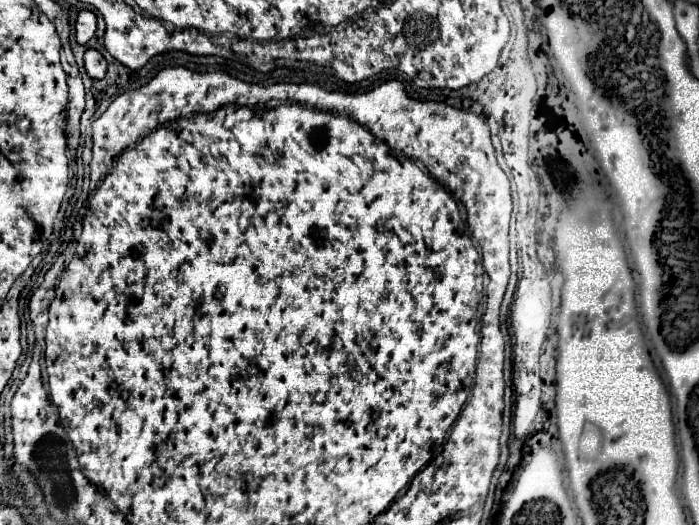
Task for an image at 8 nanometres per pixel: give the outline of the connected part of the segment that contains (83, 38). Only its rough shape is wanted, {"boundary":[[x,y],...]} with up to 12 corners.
{"boundary":[[79,11],[77,43],[85,45],[97,29],[95,13]]}

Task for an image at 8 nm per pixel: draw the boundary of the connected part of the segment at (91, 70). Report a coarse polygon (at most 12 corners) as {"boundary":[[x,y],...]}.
{"boundary":[[97,49],[83,55],[91,79],[103,79],[107,61]]}

